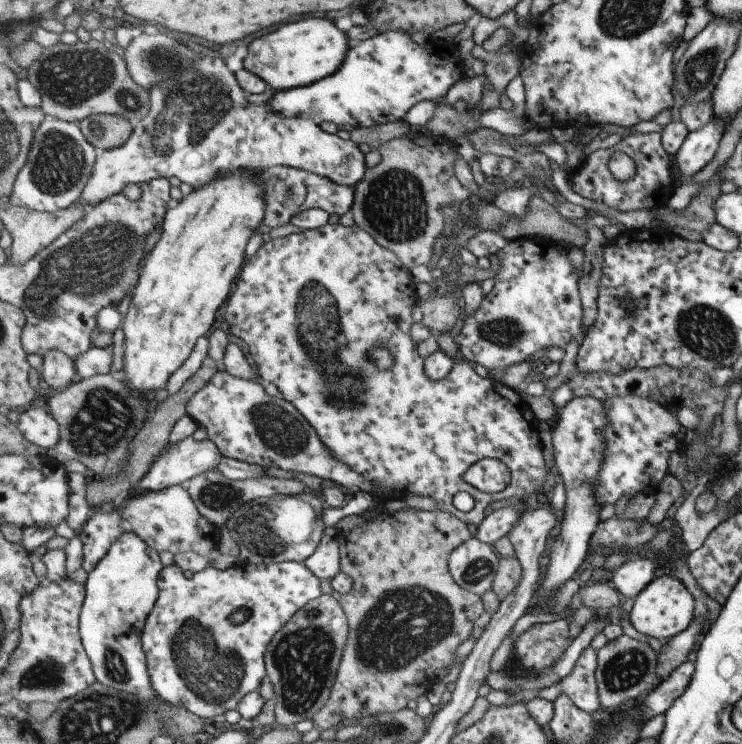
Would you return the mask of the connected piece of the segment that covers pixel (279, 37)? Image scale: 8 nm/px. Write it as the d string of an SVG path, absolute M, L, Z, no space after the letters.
M303 18L299 22L283 24L279 30L257 38L251 44L251 52L244 67L263 78L275 91L304 87L335 74L346 61L347 50L352 42L347 33L337 28L331 20Z

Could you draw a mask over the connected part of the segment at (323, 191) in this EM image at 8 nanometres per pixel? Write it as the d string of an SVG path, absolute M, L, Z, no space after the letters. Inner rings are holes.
M274 166L261 173L267 182L267 212L265 225L269 228L285 226L293 217L309 209L326 210L327 214L343 216L352 210L355 200L355 186L345 186L333 182L323 175L291 166Z

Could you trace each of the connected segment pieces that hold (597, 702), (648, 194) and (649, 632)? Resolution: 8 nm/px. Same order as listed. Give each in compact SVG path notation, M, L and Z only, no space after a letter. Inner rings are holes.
M591 646L586 648L572 669L572 673L562 681L540 690L536 698L554 702L559 694L565 692L581 710L594 716L604 714L596 679L598 654L599 650L595 650Z
M649 132L647 134L633 134L626 136L616 145L607 149L597 149L592 152L573 174L569 176L572 190L583 197L589 197L597 202L606 203L607 206L616 208L623 212L629 210L655 210L666 206L669 197L675 189L676 182L669 174L669 158L663 150L660 134ZM623 152L631 156L637 166L637 176L619 182L611 172L610 160L617 154Z
M673 576L653 577L653 580L645 584L645 587L637 594L637 598L628 604L628 607L632 626L641 634L657 638L661 642L687 629L693 618L693 598L685 590L685 586Z

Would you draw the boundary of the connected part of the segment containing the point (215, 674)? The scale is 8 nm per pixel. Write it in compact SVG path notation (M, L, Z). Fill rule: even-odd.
M287 561L282 563L236 563L232 567L225 570L218 570L214 567L194 573L191 578L185 578L183 570L179 565L171 565L164 567L158 578L158 585L161 593L155 608L151 611L150 617L147 619L146 628L143 629L142 641L144 649L147 653L148 665L150 666L151 684L158 696L163 700L171 702L171 704L187 707L197 716L207 719L210 724L217 723L221 720L222 715L227 710L238 710L241 701L253 691L261 688L261 683L268 679L266 668L266 653L270 650L270 646L274 642L274 638L282 632L283 626L287 626L291 622L294 614L297 614L303 606L307 606L311 600L317 600L323 595L321 590L322 579L318 577L305 562Z

